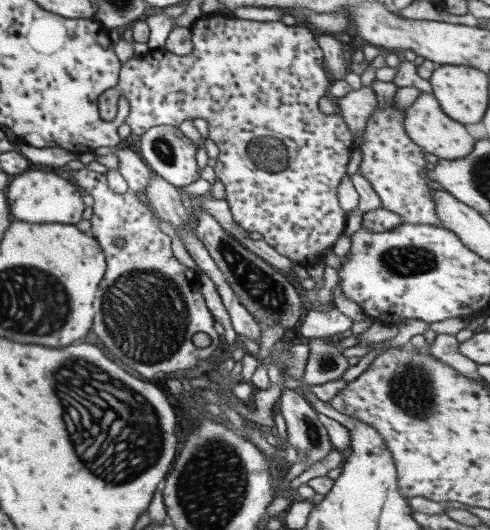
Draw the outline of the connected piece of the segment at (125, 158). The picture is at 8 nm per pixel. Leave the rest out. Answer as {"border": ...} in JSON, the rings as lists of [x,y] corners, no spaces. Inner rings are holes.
{"border":[[[117,146],[112,150],[113,154],[118,159],[118,168],[116,171],[122,175],[127,183],[127,189],[130,193],[143,193],[152,171],[149,167],[140,160],[138,154],[132,152],[129,147]]]}

